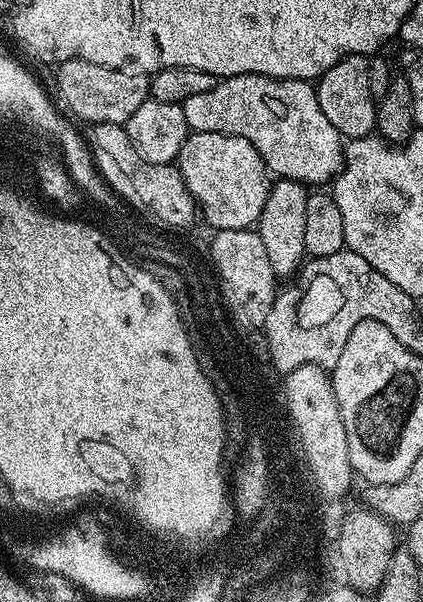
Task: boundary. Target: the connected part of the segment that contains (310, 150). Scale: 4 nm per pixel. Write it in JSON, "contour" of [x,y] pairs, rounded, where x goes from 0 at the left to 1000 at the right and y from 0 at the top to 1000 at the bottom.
{"contour":[[[556,123],[548,130],[513,135],[496,153],[449,159],[430,174],[447,218],[468,223],[515,219],[591,233],[591,239],[600,239],[600,246],[619,259],[626,277],[662,296],[693,296],[700,302],[721,306],[775,306],[792,297],[813,272],[816,238],[809,224],[790,213],[790,206],[780,206],[780,199],[771,199],[771,191],[752,173],[747,145],[735,135],[714,130],[641,130],[626,123]]]}

